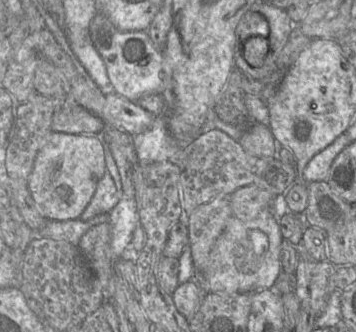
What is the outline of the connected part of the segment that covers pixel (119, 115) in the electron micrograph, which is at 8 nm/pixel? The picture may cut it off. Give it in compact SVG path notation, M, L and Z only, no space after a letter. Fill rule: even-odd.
M115 92L104 95L104 107L100 119L106 124L124 130L131 136L147 130L154 117L149 111L140 107L137 102Z

